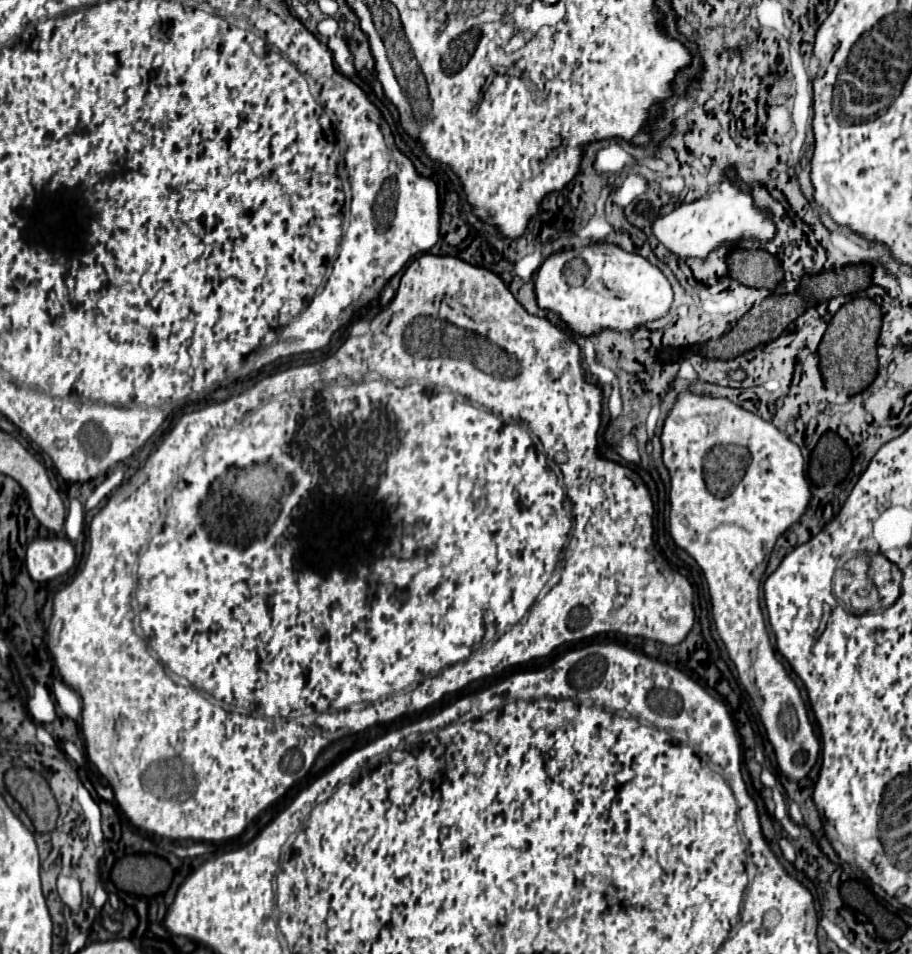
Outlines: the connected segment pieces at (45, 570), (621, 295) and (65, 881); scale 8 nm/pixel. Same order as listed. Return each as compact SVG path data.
M36 537L26 551L28 573L34 581L50 581L64 575L74 565L74 559L72 543L62 537Z
M592 243L582 249L552 253L534 273L534 289L538 305L542 309L556 311L578 335L592 335L606 327L630 331L638 325L664 317L672 305L672 287L664 273L642 255L628 253L614 243Z
M58 877L58 895L66 907L72 911L78 911L82 907L82 891L80 891L80 881L76 877Z

